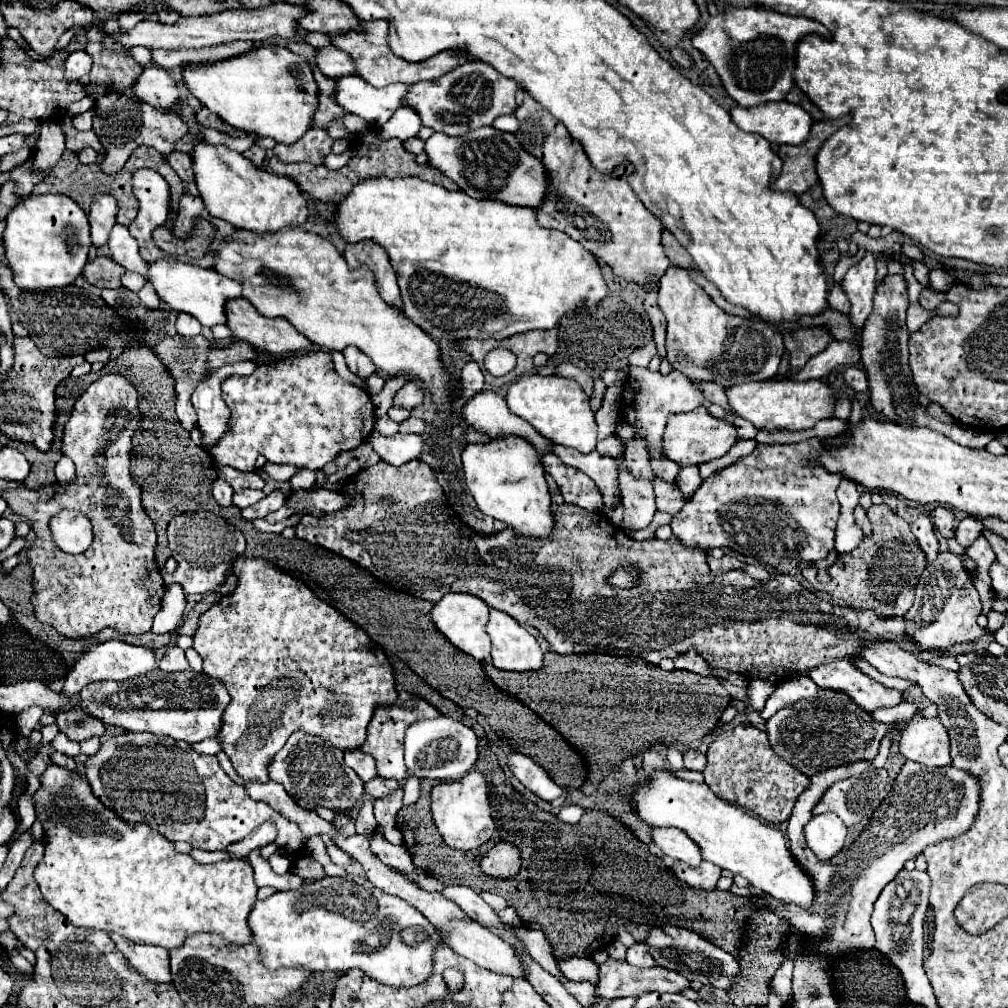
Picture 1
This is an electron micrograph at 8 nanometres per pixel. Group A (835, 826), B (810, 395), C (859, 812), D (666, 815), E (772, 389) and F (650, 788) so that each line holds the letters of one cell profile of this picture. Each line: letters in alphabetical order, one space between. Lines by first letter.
A
B E
C
D F

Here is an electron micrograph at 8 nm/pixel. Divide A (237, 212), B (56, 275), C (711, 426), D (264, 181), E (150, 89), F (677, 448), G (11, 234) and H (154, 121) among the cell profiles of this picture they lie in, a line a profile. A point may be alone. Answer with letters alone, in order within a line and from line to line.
A D
B G
C F
E
H

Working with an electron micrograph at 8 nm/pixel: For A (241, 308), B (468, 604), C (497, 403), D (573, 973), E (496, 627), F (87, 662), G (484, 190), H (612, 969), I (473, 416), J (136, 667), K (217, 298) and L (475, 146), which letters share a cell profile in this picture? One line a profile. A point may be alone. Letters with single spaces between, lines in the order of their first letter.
A
B
C I
D
E
F J
G L
H
K

